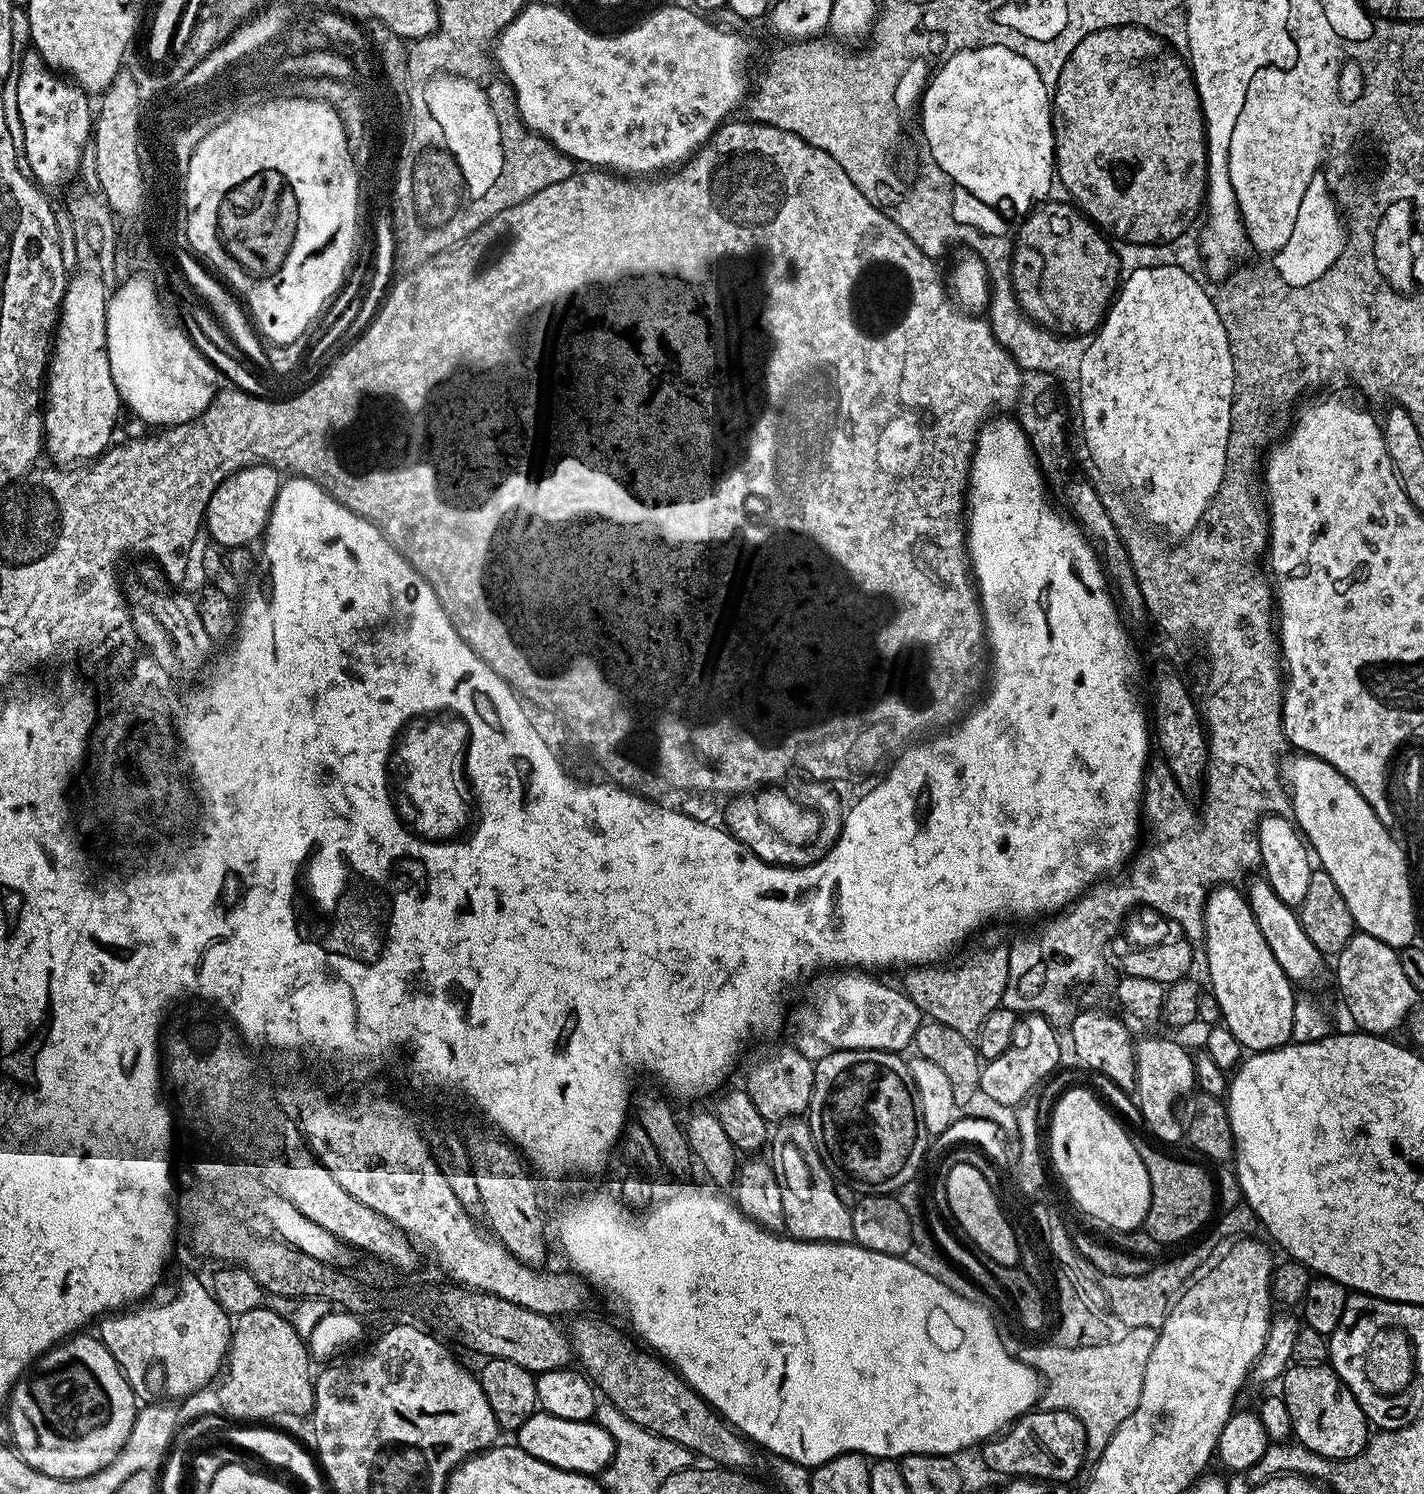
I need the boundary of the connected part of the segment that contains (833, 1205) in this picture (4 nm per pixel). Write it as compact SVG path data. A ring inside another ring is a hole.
M795 1118L781 1123L771 1133L770 1150L771 1148L770 1163L782 1190L784 1232L791 1239L805 1240L811 1244L853 1243L852 1209L846 1209L837 1199L837 1181L826 1170L814 1146L807 1119Z

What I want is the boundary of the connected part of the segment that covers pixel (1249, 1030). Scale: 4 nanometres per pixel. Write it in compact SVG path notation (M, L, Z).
M1217 886L1208 894L1208 902L1204 906L1204 956L1208 959L1208 980L1212 983L1210 994L1218 998L1218 1006L1222 1006L1223 1027L1238 1038L1238 1042L1249 1053L1269 1052L1275 1048L1283 1048L1292 1040L1294 1026L1294 1006L1298 999L1294 985L1287 974L1278 966L1278 958L1266 946L1266 938L1262 930L1258 930L1258 922L1248 905L1247 895L1236 886Z

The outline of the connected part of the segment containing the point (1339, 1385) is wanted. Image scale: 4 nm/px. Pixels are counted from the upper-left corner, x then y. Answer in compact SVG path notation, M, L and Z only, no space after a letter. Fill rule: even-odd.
M1293 1363L1284 1372L1282 1384L1282 1395L1292 1419L1292 1436L1311 1452L1325 1456L1327 1460L1345 1460L1354 1458L1368 1445L1368 1418L1354 1394L1327 1363Z

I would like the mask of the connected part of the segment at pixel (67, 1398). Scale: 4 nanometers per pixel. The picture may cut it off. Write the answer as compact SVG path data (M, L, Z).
M77 1334L49 1348L16 1381L6 1405L8 1428L12 1431L11 1443L20 1459L34 1466L34 1470L54 1478L86 1478L110 1466L122 1446L126 1446L126 1438L130 1438L138 1411L137 1393L128 1385L124 1371L116 1365L110 1350L106 1350L95 1335L84 1335Z

